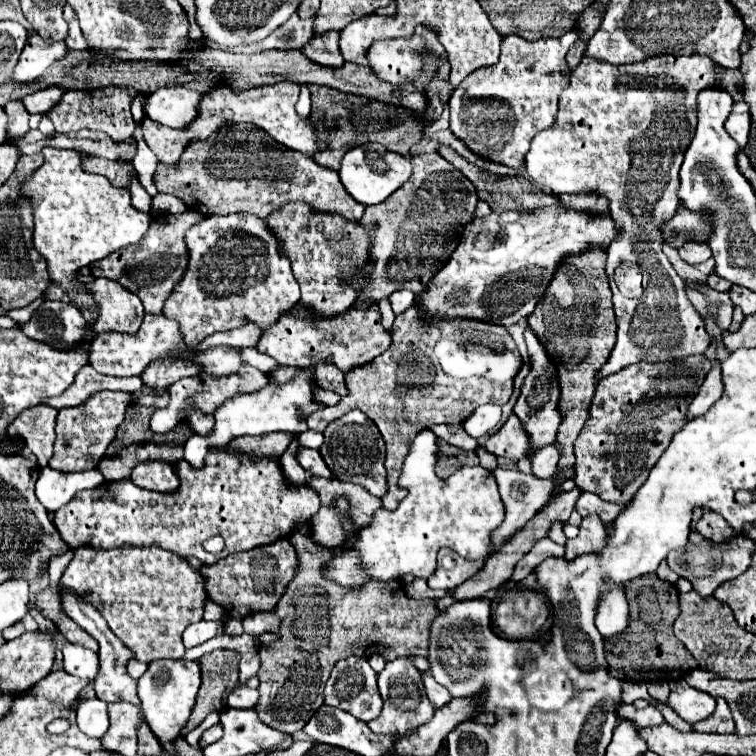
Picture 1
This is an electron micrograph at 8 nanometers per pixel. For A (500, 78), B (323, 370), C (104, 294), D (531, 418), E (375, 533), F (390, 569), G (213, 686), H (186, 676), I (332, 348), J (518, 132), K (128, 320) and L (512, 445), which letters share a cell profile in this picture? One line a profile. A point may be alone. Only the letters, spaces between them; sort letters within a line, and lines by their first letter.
A J
B
C K
D
E F
G
H
I
L

